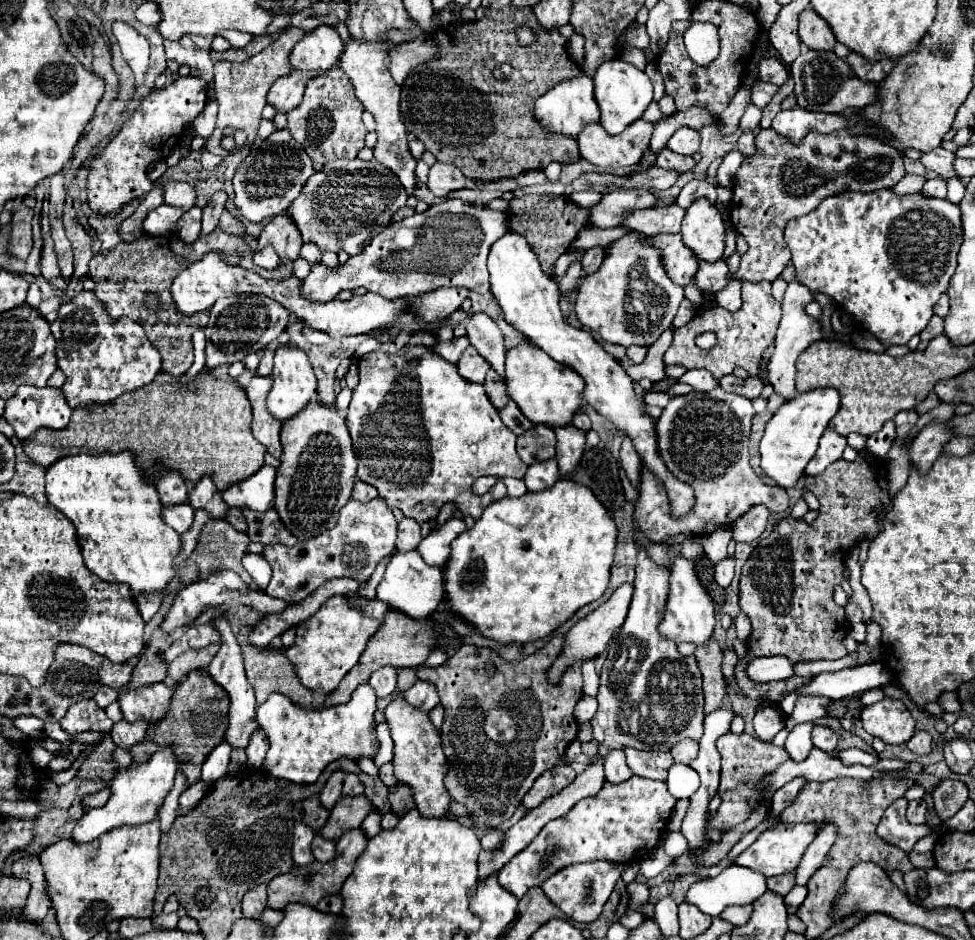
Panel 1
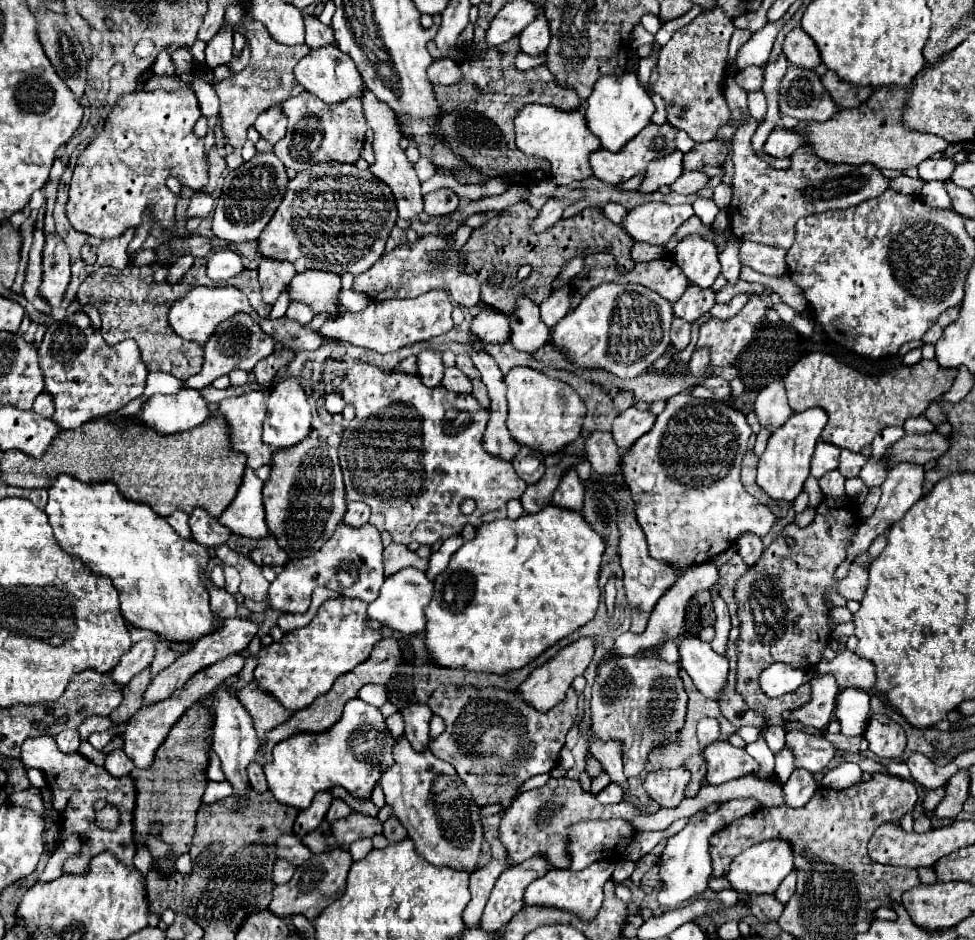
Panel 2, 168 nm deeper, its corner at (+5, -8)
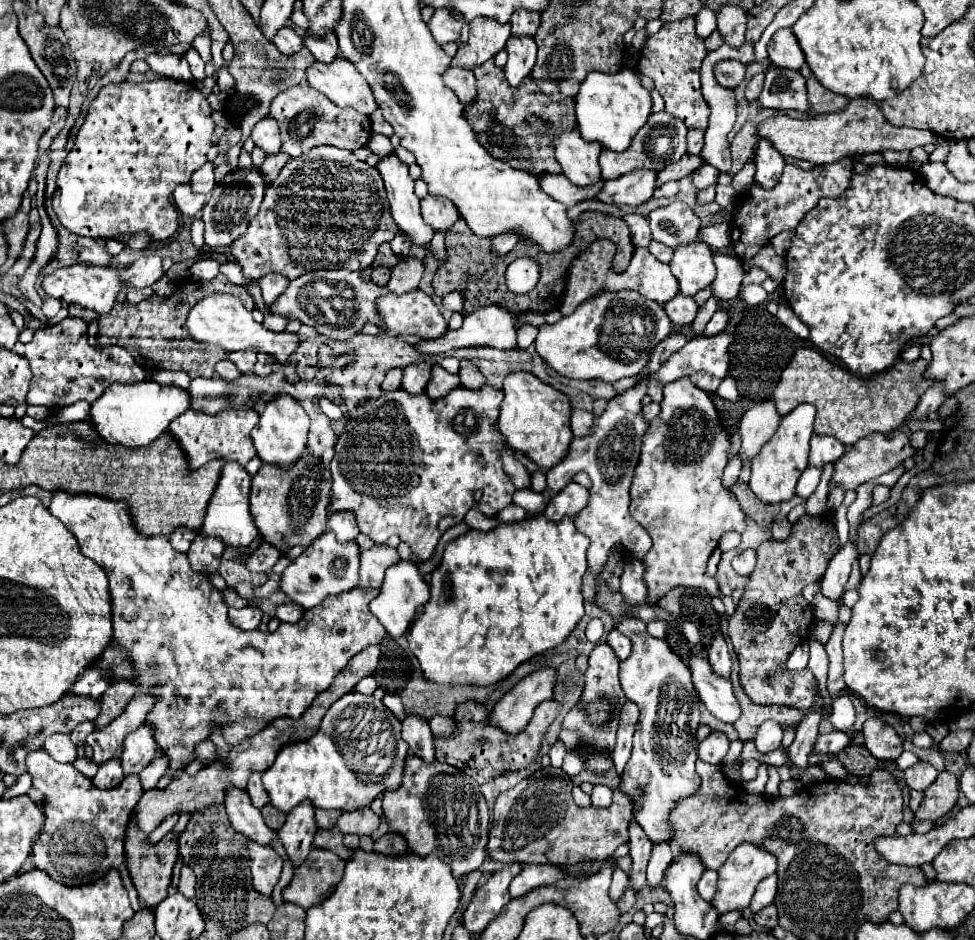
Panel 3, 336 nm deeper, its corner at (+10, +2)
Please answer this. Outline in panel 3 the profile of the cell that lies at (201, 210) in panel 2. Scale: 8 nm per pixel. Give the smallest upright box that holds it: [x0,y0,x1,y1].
[190,162,216,194]

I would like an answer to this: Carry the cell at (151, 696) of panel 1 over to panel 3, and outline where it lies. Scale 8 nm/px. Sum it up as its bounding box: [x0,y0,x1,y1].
[120,724,156,776]

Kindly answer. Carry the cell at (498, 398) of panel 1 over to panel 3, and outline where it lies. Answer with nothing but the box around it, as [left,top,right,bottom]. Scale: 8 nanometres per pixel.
[460,360,486,388]

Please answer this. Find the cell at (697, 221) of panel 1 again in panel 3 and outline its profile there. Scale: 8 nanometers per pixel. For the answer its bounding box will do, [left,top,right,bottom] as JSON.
[670,242,716,296]

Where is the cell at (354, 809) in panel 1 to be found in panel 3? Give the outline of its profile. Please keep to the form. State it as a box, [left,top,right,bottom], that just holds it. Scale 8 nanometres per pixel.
[336,808,380,834]

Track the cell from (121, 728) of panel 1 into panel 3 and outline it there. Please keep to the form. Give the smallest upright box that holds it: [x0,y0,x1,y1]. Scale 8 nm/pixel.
[92,760,124,788]

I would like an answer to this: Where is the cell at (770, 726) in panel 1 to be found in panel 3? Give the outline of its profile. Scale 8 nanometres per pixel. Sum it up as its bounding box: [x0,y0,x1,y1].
[740,760,760,782]

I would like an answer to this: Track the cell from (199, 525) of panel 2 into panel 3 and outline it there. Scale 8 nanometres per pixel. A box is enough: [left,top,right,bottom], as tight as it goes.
[188,532,226,590]

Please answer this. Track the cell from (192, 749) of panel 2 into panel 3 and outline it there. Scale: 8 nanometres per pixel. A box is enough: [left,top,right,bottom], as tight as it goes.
[126,820,178,908]

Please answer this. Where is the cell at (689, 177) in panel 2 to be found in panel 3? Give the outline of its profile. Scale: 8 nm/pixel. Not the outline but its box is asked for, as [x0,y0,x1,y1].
[692,162,720,190]

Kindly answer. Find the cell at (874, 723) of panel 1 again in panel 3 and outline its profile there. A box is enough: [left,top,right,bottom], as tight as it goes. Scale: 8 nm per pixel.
[864,718,904,760]

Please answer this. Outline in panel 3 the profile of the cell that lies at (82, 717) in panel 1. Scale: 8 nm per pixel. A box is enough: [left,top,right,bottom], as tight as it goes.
[44,734,76,764]

